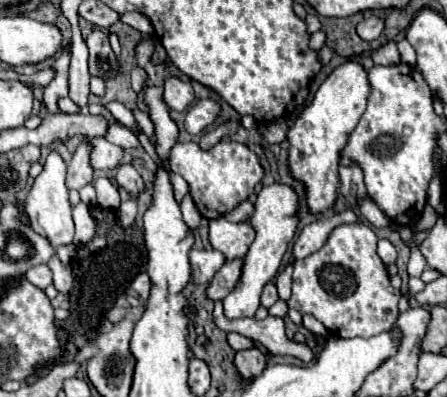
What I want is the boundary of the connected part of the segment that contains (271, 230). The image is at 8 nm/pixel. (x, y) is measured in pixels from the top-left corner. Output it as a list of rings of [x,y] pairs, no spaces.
[[[274,183],[266,185],[254,203],[256,211],[248,219],[250,225],[256,229],[256,239],[252,241],[246,257],[244,257],[244,269],[242,269],[242,279],[238,287],[222,301],[224,303],[224,315],[228,319],[238,319],[238,317],[254,317],[256,309],[260,307],[260,293],[262,287],[274,279],[278,273],[280,261],[288,249],[288,243],[294,239],[296,229],[298,229],[298,209],[300,209],[300,197],[298,193],[284,183]]]

